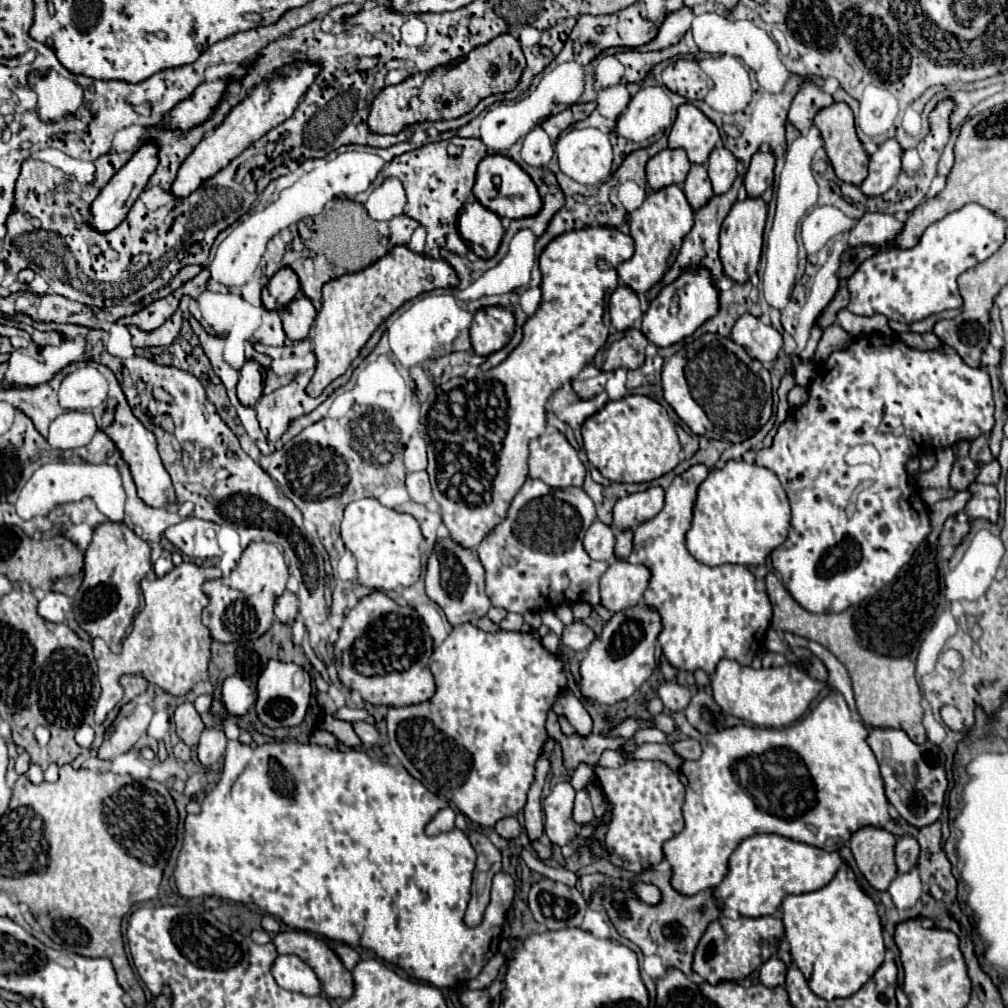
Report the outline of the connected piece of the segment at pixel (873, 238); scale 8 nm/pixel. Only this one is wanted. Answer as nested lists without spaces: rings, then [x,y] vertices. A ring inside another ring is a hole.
[[[867,212],[849,230],[849,246],[887,246],[901,232],[901,228],[903,224],[889,214]]]

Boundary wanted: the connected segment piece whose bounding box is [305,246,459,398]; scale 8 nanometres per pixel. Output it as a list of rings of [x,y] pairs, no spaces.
[[[395,246],[365,270],[327,282],[323,286],[323,306],[317,314],[315,330],[311,334],[317,368],[305,392],[315,398],[335,378],[345,374],[379,324],[407,300],[413,300],[419,294],[431,292],[435,288],[455,288],[457,284],[457,274],[445,260],[433,260],[431,256],[415,254],[407,246]]]

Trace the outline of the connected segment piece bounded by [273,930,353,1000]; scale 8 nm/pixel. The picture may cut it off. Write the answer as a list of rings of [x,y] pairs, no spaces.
[[[287,930],[273,936],[273,944],[277,946],[279,954],[295,954],[303,962],[307,962],[317,974],[329,998],[347,1000],[353,996],[351,972],[343,966],[333,948],[321,938],[299,930]]]

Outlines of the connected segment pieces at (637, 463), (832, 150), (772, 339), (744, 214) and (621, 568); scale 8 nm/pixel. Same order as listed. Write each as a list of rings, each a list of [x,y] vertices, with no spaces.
[[[627,396],[617,402],[607,402],[601,412],[597,412],[595,416],[585,420],[581,432],[583,432],[583,450],[589,458],[589,462],[611,482],[645,484],[645,482],[665,476],[679,464],[681,444],[679,444],[675,426],[671,422],[667,410],[659,402],[655,402],[647,396]]]
[[[839,102],[839,104],[833,104],[829,108],[823,108],[817,116],[815,116],[815,126],[819,128],[821,132],[821,138],[823,138],[823,148],[827,152],[827,158],[835,170],[835,176],[843,182],[849,182],[849,184],[855,184],[859,186],[865,176],[867,176],[867,152],[863,150],[859,138],[857,138],[857,132],[855,132],[855,124],[853,124],[853,112],[847,104]]]
[[[743,314],[735,322],[731,338],[739,346],[743,346],[749,352],[749,356],[753,356],[755,360],[761,360],[763,364],[775,362],[779,348],[783,346],[781,334],[773,326],[763,324],[759,318],[751,314]]]
[[[747,198],[743,202],[735,202],[731,212],[727,214],[723,226],[721,226],[721,238],[719,238],[719,256],[723,264],[723,274],[735,280],[737,284],[745,284],[753,272],[757,272],[757,264],[761,260],[761,248],[763,248],[763,228],[767,218],[767,204],[761,198]]]
[[[615,560],[601,576],[601,606],[609,612],[623,612],[641,602],[641,596],[649,584],[649,570],[645,566],[629,564],[627,560]]]

